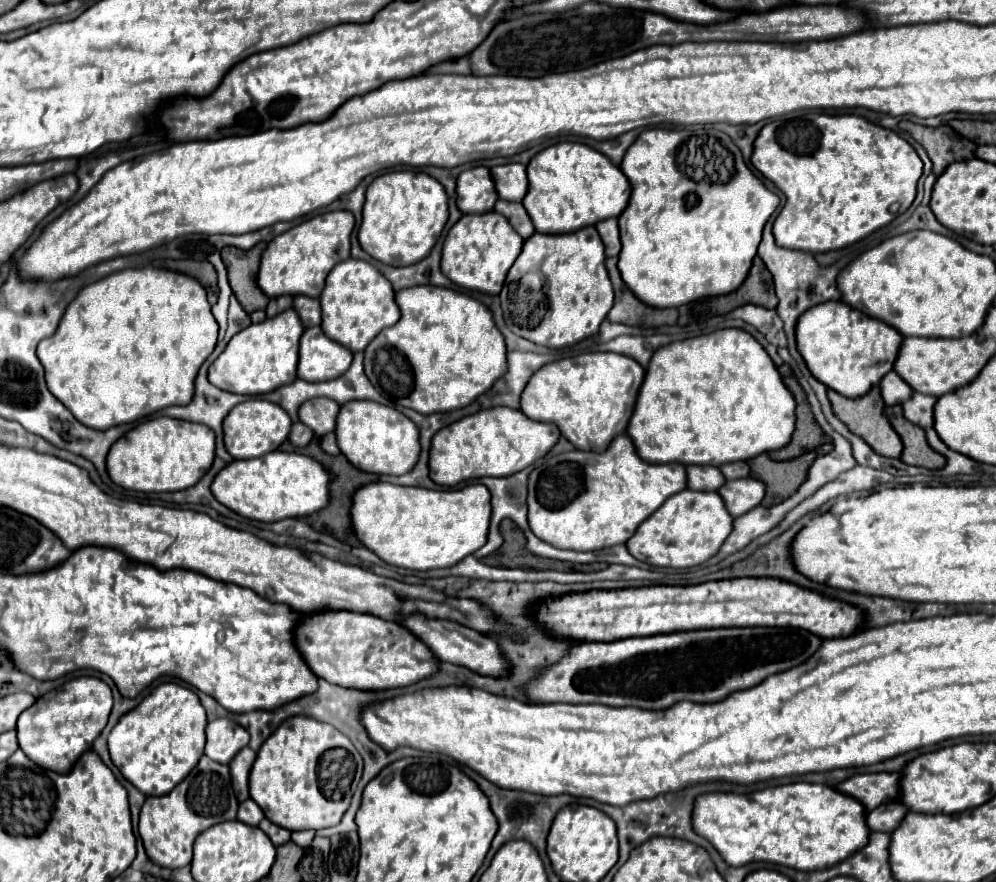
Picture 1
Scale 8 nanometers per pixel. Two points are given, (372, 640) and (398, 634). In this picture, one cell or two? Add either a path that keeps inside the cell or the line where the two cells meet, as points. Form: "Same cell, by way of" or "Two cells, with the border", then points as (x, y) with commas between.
Same cell, by way of (385, 641)

